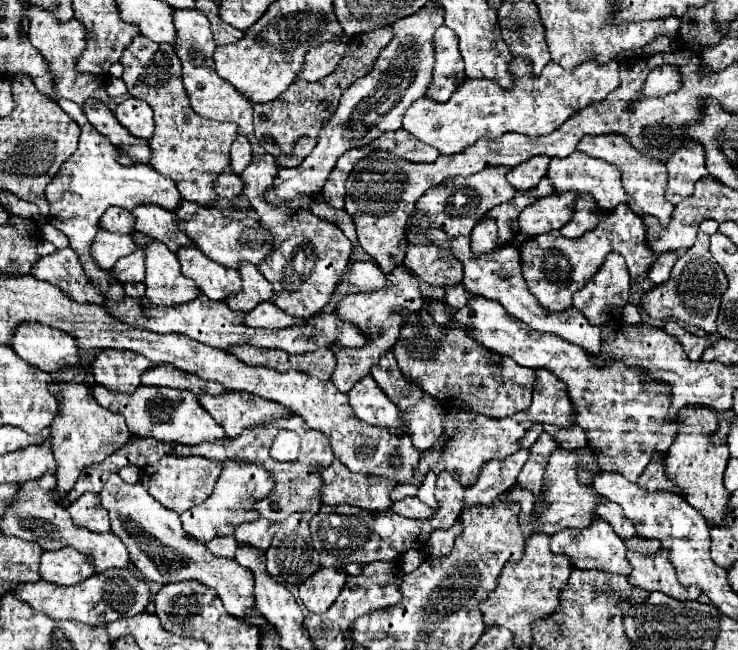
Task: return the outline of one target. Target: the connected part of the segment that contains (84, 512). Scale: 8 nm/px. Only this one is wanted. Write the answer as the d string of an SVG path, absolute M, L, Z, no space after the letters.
M83 493L77 501L73 501L69 507L67 507L71 519L75 525L79 527L87 527L89 531L109 531L109 511L105 511L105 507L101 507L99 503L99 495L97 493Z

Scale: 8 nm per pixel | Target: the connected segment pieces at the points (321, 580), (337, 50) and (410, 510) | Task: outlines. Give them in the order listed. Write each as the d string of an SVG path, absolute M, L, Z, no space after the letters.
M321 567L307 579L307 583L299 585L299 599L313 613L323 613L331 607L331 603L341 593L343 583L347 583L347 573L341 569Z
M345 35L341 41L323 43L319 47L313 47L311 51L307 51L305 69L299 73L299 79L319 81L325 75L333 73L347 51L347 43L349 43L349 37Z
M407 497L407 499L399 499L399 503L393 503L391 507L395 513L405 515L405 517L431 517L433 509L429 505L425 505L423 501L419 501L417 497Z

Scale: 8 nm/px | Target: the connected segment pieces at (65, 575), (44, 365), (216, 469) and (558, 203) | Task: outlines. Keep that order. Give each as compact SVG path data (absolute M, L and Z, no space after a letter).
M63 547L59 551L45 551L41 555L39 573L41 579L47 579L51 583L75 585L91 577L95 571L87 557L83 557L79 551L71 547Z
M21 323L15 329L11 347L29 365L49 373L63 367L75 367L81 361L79 347L71 335L37 323Z
M165 455L161 461L151 463L147 467L141 469L139 473L139 483L149 491L151 497L155 497L163 507L175 511L175 513L183 513L199 503L203 503L211 491L213 485L217 481L221 473L219 465L209 463L203 457L185 457L185 459L177 459L175 455Z
M577 193L569 195L547 195L543 199L537 199L525 211L519 215L519 235L523 237L535 237L541 233L549 233L555 229L561 229L573 213Z

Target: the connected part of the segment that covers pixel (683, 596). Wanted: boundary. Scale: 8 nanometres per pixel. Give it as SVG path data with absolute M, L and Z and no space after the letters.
M659 549L655 555L639 555L637 551L627 551L627 561L633 567L633 573L629 575L629 585L645 589L645 591L663 591L669 597L675 597L679 601L697 599L699 589L697 587L683 587L677 581L675 569L671 567L669 553Z

